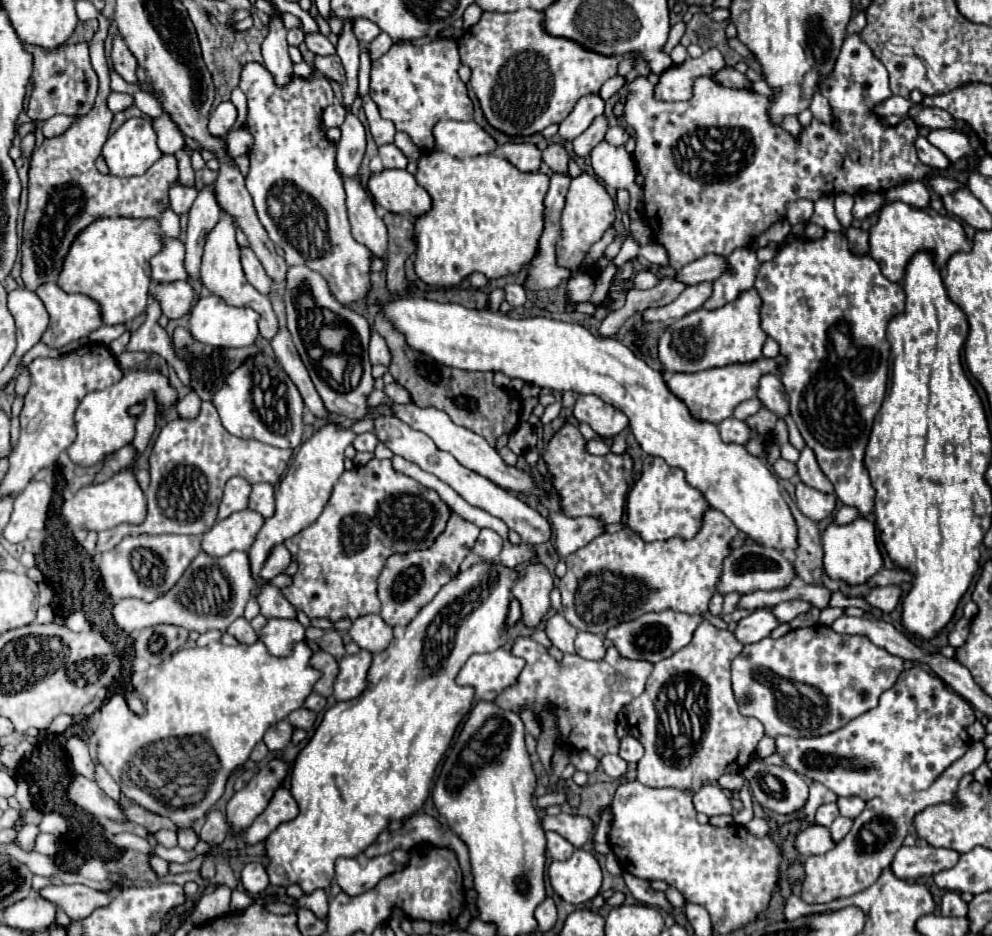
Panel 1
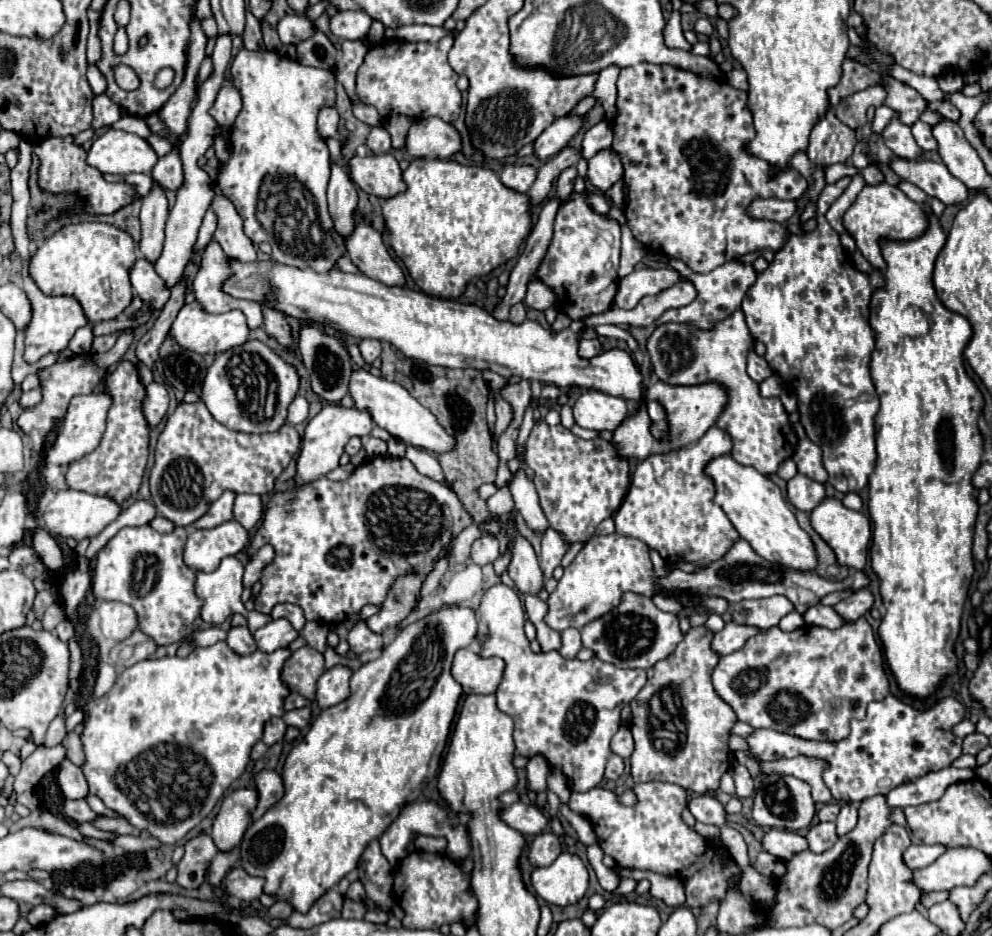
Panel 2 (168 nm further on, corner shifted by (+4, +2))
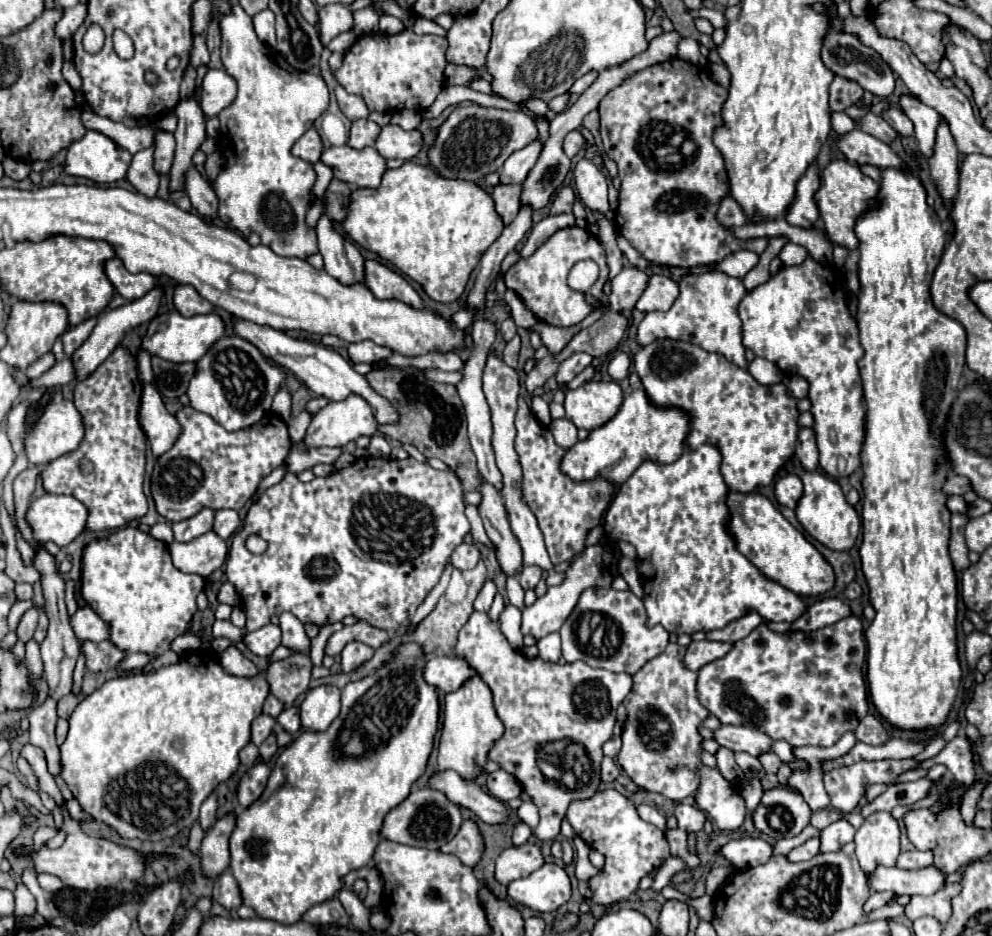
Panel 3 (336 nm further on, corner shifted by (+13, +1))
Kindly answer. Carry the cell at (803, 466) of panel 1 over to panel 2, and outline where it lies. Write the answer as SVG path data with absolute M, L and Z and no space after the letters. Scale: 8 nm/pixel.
M808 438L800 440L792 460L796 462L800 474L804 474L804 476L808 476L812 480L818 480L818 482L826 482L828 474L826 474L826 470L822 466L822 450L812 440L808 440Z

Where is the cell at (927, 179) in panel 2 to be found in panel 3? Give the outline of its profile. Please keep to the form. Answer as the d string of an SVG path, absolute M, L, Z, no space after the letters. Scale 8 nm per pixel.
M855 129L843 137L839 137L837 147L845 153L847 159L859 165L873 165L879 169L905 169L905 161L885 143L867 135L861 129Z

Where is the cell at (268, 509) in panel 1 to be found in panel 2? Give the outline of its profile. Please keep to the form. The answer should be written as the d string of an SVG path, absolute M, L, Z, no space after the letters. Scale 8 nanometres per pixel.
M238 494L234 502L234 520L246 530L254 528L262 518L262 500L254 494Z

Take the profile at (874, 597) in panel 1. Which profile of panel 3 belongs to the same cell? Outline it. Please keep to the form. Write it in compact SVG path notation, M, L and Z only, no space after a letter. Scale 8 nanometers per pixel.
M837 597L821 599L821 601L815 601L805 611L805 615L801 615L797 621L793 621L791 629L793 631L817 631L817 629L833 625L849 615L851 615L851 609L845 601L841 601Z

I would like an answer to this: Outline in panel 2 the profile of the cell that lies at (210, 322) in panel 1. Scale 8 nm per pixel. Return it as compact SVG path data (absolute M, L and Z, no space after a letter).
M198 302L184 304L170 328L170 334L184 350L196 352L196 354L220 354L226 352L238 344L244 344L248 340L248 324L246 316L240 310L230 310L224 314L208 314L198 308Z

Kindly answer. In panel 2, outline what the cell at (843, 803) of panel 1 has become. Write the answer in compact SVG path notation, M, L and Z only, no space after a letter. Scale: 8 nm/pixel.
M844 804L838 818L836 818L836 832L838 836L846 836L858 822L858 808L854 804Z

